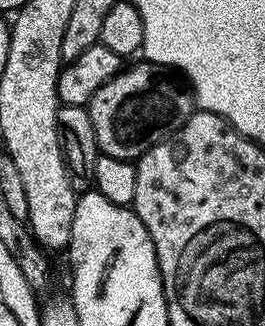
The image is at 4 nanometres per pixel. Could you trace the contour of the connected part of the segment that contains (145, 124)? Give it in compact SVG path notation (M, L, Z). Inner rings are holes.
M140 59L137 65L124 67L93 92L86 108L93 121L97 147L103 156L135 162L147 149L177 133L186 119L190 119L194 112L193 94L164 73L167 72L161 66Z

